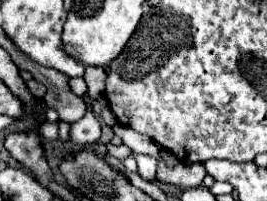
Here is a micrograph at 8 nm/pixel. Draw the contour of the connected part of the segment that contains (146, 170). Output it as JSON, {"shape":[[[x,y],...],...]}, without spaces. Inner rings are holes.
{"shape":[[[135,155],[137,165],[139,165],[139,175],[151,183],[155,183],[155,173],[157,173],[157,159],[149,157],[149,155]]]}

